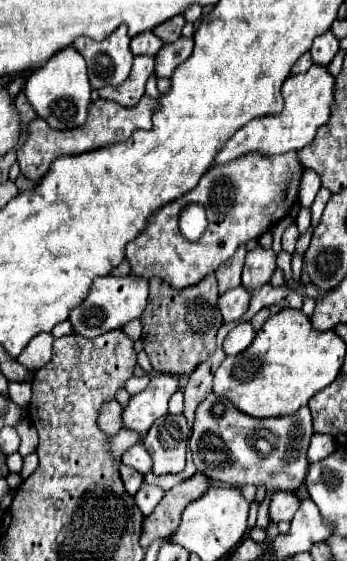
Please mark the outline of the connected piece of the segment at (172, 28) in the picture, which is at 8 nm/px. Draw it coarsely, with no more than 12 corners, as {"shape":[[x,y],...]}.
{"shape":[[183,16],[159,24],[153,32],[163,42],[175,42],[185,26]]}

